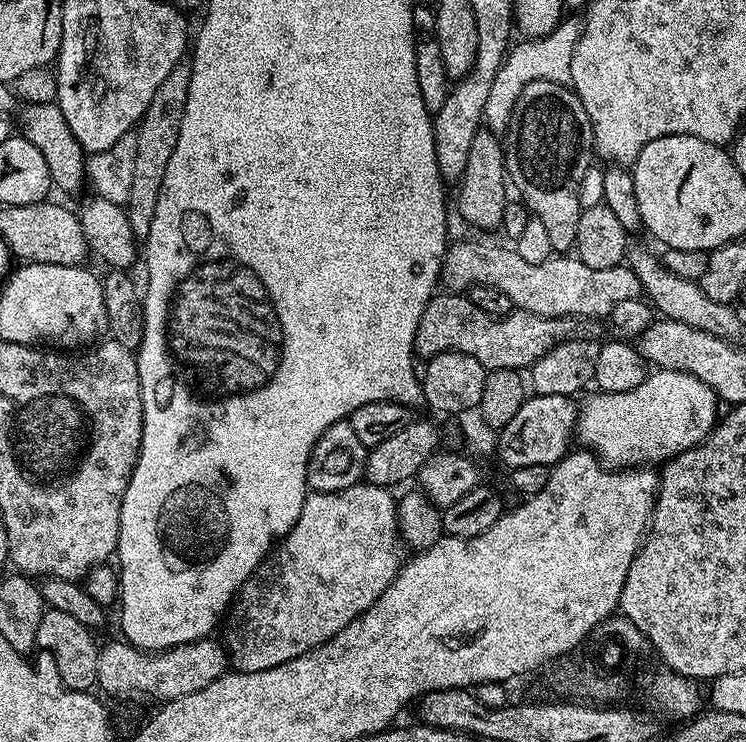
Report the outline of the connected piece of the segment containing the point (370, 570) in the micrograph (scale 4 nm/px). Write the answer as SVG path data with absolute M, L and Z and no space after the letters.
M361 482L337 492L309 491L308 495L304 497L302 514L298 518L298 522L294 522L294 526L284 535L284 539L279 541L264 557L263 562L256 567L256 573L240 587L236 599L232 601L226 613L226 619L222 624L222 632L224 628L222 643L227 651L231 667L235 671L257 672L258 670L270 670L274 666L282 666L282 662L290 662L294 658L322 646L330 638L334 638L334 634L338 634L346 626L350 626L350 622L354 622L354 618L358 618L363 612L370 610L370 606L374 606L374 602L378 602L378 598L386 590L386 586L390 586L390 582L394 582L394 578L400 572L401 564L406 559L406 548L401 541L399 530L396 529L398 500L395 495L392 497L392 494L387 488L379 488L378 485L367 482Z

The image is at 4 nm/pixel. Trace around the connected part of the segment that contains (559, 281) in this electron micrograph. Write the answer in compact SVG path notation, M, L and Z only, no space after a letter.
M460 240L449 243L444 254L444 265L440 268L440 280L445 289L460 294L469 288L478 286L494 286L494 290L502 290L506 298L510 298L513 309L538 314L549 318L577 318L596 320L599 316L611 317L614 306L618 302L630 302L641 299L642 289L638 278L631 268L621 266L610 270L590 270L572 254L554 254L546 262L525 262L515 250L515 247L499 248L496 244L479 244L476 240Z

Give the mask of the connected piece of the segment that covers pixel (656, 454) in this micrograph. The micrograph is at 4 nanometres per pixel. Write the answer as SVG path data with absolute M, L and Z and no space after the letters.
M678 370L653 371L642 386L622 394L597 391L595 395L579 405L575 435L601 464L613 470L667 462L679 452L702 443L718 423L716 392L706 382L694 378L694 374Z

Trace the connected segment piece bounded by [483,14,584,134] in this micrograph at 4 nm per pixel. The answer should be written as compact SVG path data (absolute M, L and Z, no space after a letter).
M568 14L561 19L555 30L545 36L521 39L521 44L513 43L508 49L498 74L494 74L494 86L490 86L490 98L486 98L483 123L487 131L503 134L508 131L510 114L514 110L514 102L518 94L530 82L549 80L559 84L570 81L570 58L574 58L574 46L578 46L578 38L584 32L584 22L579 15Z

